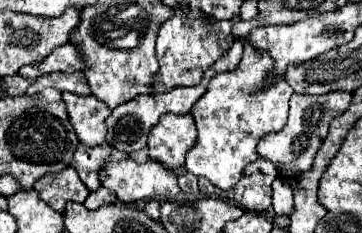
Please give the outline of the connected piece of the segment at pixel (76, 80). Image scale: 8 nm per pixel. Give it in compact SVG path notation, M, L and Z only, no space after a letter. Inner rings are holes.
M54 72L54 74L42 74L40 78L36 78L26 94L38 94L44 88L58 88L62 92L72 92L72 94L80 94L80 96L88 96L90 88L86 82L86 76L82 72L74 72L74 74L66 74L66 72Z

